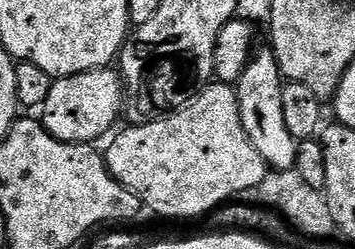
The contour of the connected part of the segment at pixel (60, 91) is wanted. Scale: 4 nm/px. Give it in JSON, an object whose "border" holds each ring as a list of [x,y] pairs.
{"border":[[[113,69],[88,71],[56,80],[51,93],[47,93],[43,108],[44,125],[56,139],[64,143],[96,144],[96,139],[103,138],[105,134],[108,136],[118,126],[121,95],[123,99],[123,80]]]}

